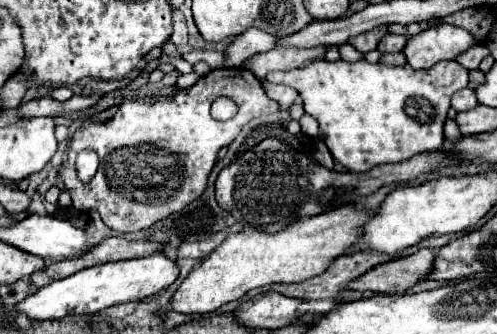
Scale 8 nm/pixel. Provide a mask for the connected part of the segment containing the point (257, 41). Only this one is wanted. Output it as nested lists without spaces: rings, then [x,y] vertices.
[[[251,28],[239,36],[227,46],[225,54],[225,66],[227,68],[239,68],[241,62],[247,58],[259,54],[259,52],[269,52],[277,42],[277,36],[271,36],[267,32],[259,32],[259,28]]]

